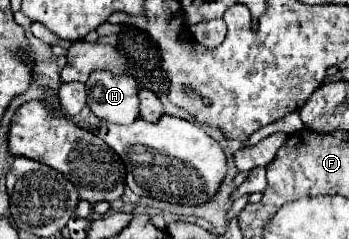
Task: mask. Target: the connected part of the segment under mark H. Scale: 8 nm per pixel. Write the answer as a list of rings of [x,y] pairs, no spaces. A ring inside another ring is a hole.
[[[92,71],[86,83],[88,107],[102,121],[132,123],[138,111],[138,85],[130,75],[112,75],[110,71]]]

